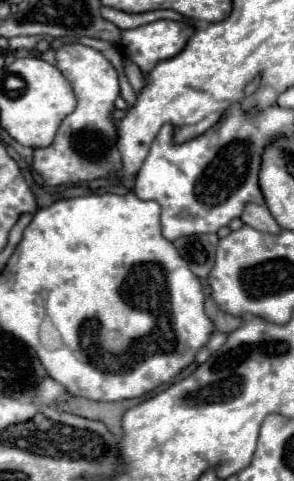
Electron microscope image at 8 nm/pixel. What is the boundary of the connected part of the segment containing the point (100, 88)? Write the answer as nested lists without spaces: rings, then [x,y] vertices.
[[[81,43],[57,49],[57,69],[71,83],[77,107],[67,115],[49,147],[33,149],[31,171],[37,173],[45,185],[75,185],[95,179],[107,179],[121,171],[121,155],[117,153],[117,123],[113,121],[115,99],[119,97],[119,81],[115,67],[95,49]]]

